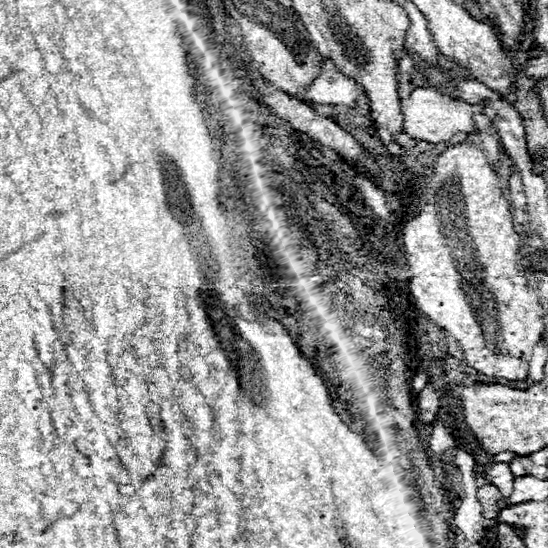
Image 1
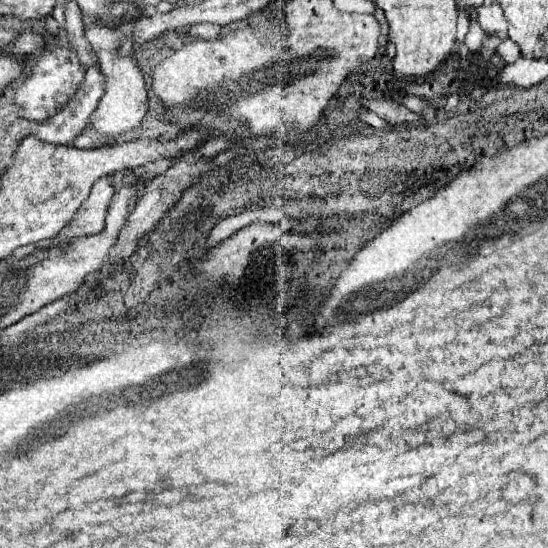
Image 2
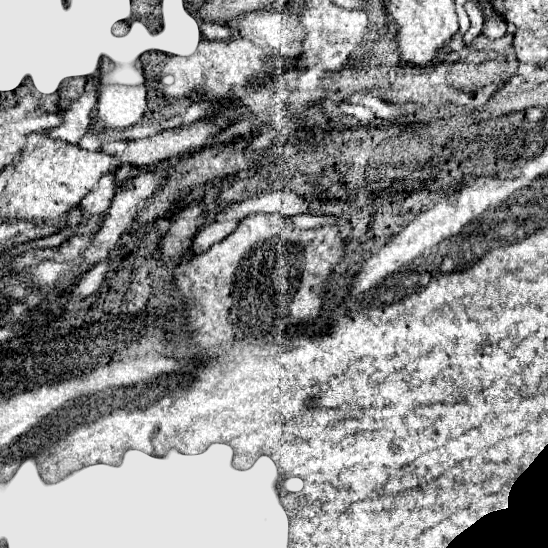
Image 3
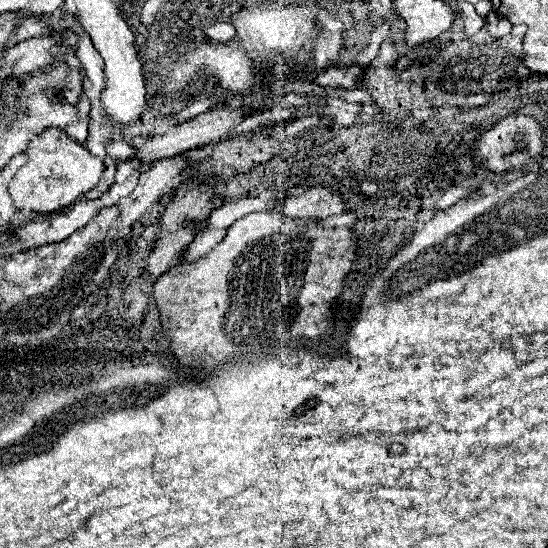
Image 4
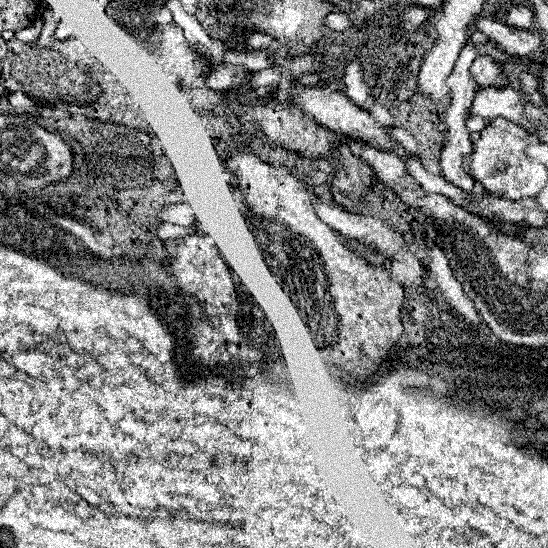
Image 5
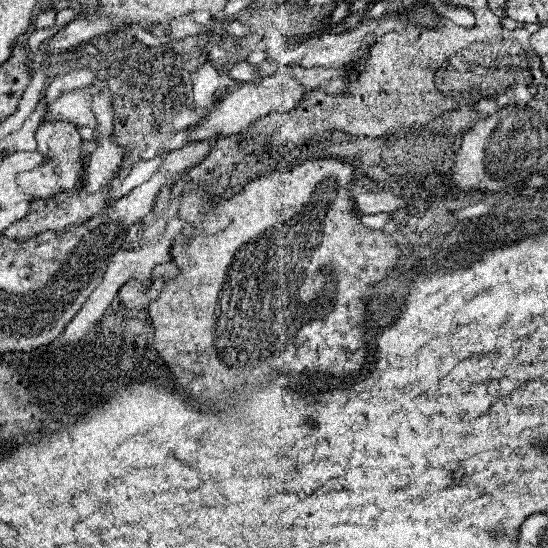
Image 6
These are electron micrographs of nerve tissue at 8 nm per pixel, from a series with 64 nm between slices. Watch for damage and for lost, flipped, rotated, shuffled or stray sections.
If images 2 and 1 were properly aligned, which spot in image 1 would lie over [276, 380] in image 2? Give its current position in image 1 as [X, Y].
[171, 281]

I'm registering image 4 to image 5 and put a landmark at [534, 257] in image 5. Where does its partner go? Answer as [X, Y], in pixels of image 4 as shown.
[22, 263]

